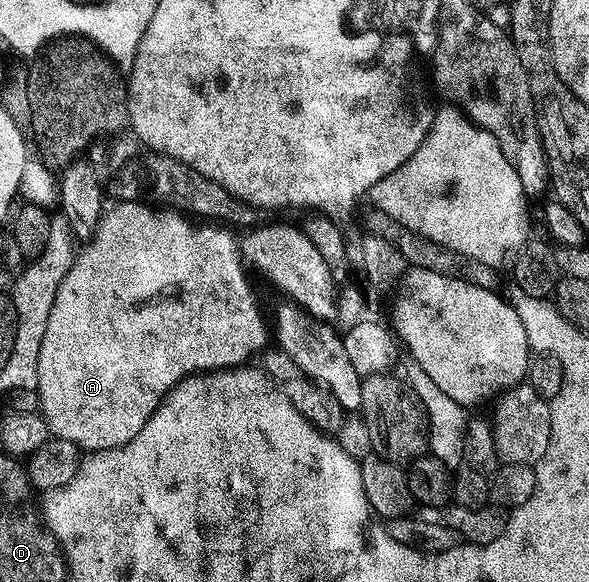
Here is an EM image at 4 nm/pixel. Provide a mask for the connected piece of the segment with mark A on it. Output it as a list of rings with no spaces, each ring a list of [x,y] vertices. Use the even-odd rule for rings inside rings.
[[[120,201],[115,204],[117,207],[112,207],[103,212],[100,217],[100,223],[96,227],[92,238],[83,244],[84,247],[79,248],[78,254],[72,260],[72,267],[66,273],[66,277],[62,281],[62,285],[58,289],[58,293],[54,297],[54,309],[50,309],[50,321],[46,321],[46,337],[42,337],[42,349],[39,353],[39,375],[36,378],[34,390],[40,394],[40,409],[39,414],[43,415],[48,423],[48,430],[57,439],[65,439],[79,447],[81,452],[91,453],[101,451],[110,447],[117,447],[123,443],[129,443],[134,436],[140,432],[142,425],[146,425],[149,417],[156,412],[156,407],[163,401],[165,395],[180,382],[181,379],[197,373],[207,373],[209,371],[219,371],[221,369],[231,369],[249,362],[251,355],[256,355],[268,343],[268,327],[264,324],[264,315],[260,312],[260,303],[256,300],[256,295],[252,292],[252,287],[248,284],[248,275],[244,272],[244,263],[240,260],[240,249],[236,245],[235,239],[222,227],[222,225],[212,225],[216,227],[199,227],[196,223],[191,223],[179,210],[171,209],[172,211],[159,211],[159,206],[149,205],[144,201]]]

